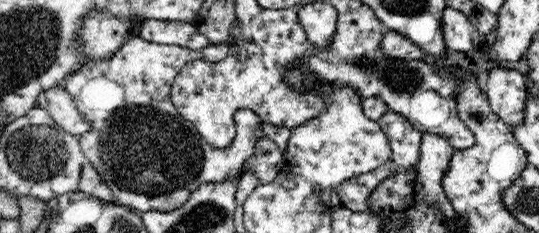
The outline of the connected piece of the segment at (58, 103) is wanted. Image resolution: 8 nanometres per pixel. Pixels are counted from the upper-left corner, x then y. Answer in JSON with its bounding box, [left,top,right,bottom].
[37,87,90,137]

